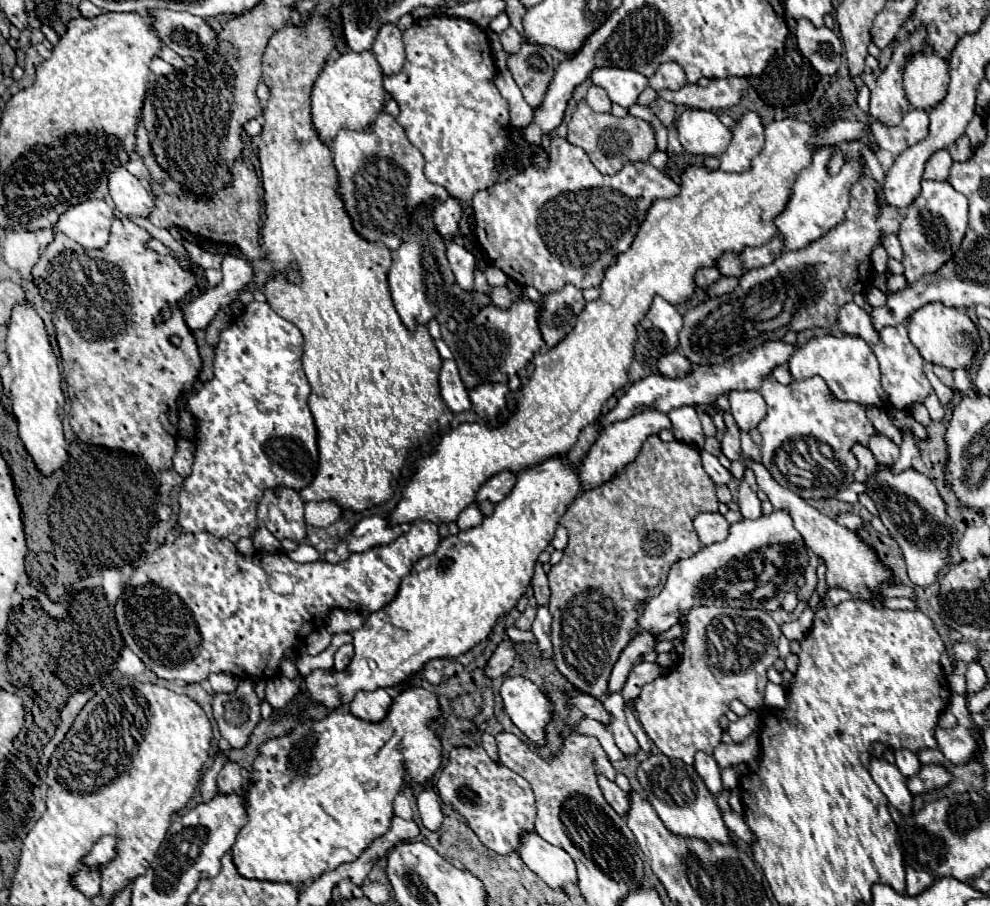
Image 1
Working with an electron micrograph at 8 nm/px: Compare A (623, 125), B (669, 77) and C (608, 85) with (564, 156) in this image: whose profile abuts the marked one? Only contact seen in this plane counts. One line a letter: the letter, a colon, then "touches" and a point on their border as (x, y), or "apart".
A: touches (593, 163)
B: apart
C: apart

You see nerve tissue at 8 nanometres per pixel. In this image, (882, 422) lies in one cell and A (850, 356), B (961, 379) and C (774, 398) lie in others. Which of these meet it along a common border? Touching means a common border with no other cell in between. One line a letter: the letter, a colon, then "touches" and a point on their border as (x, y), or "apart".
A: touches (873, 404)
B: apart
C: touches (868, 418)

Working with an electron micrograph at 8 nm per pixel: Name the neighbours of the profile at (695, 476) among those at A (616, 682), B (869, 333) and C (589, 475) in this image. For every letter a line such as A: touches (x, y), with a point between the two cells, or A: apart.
A: touches (615, 663)
B: apart
C: touches (623, 467)

